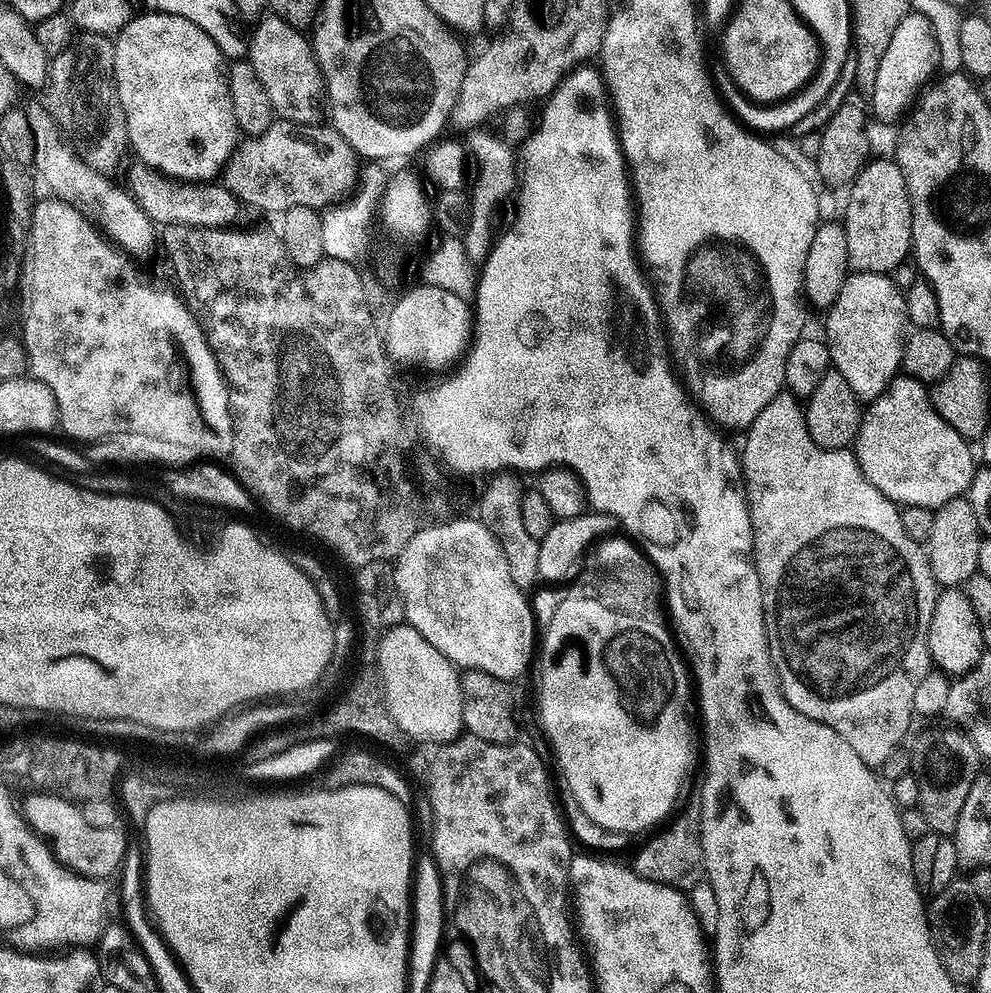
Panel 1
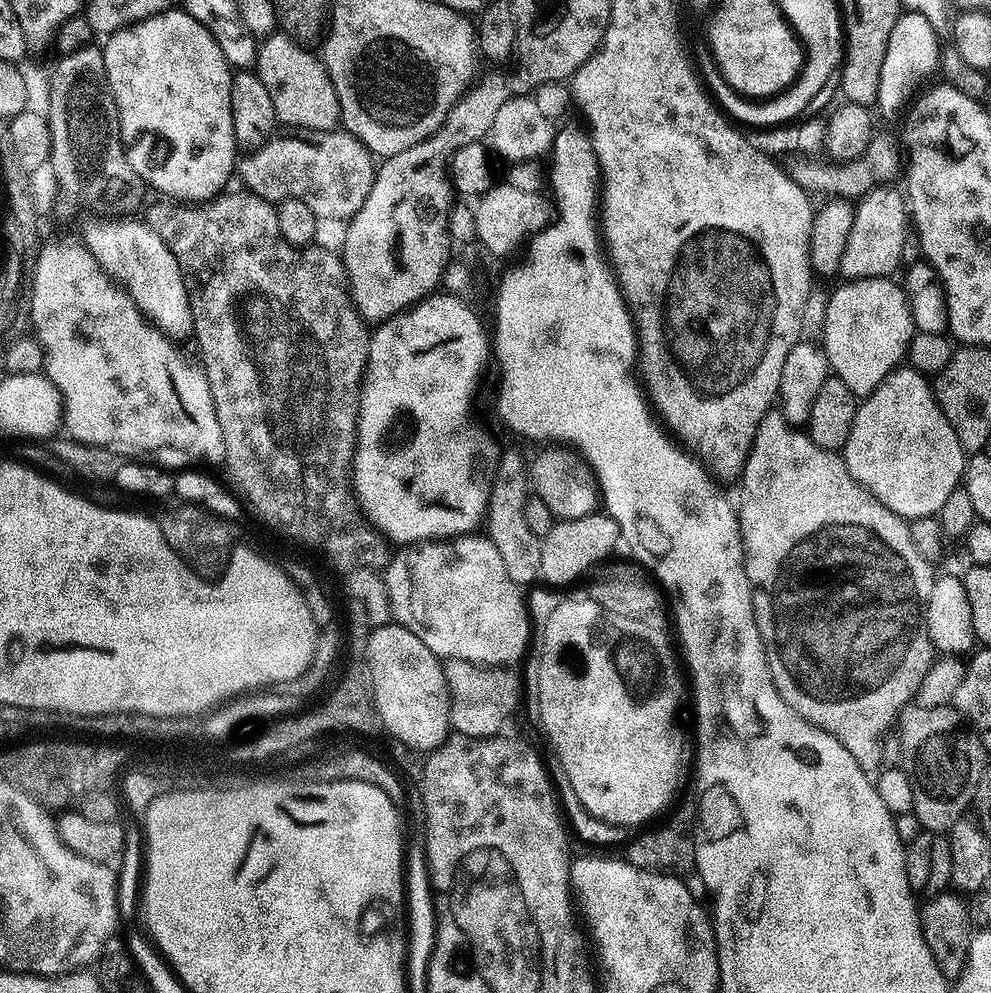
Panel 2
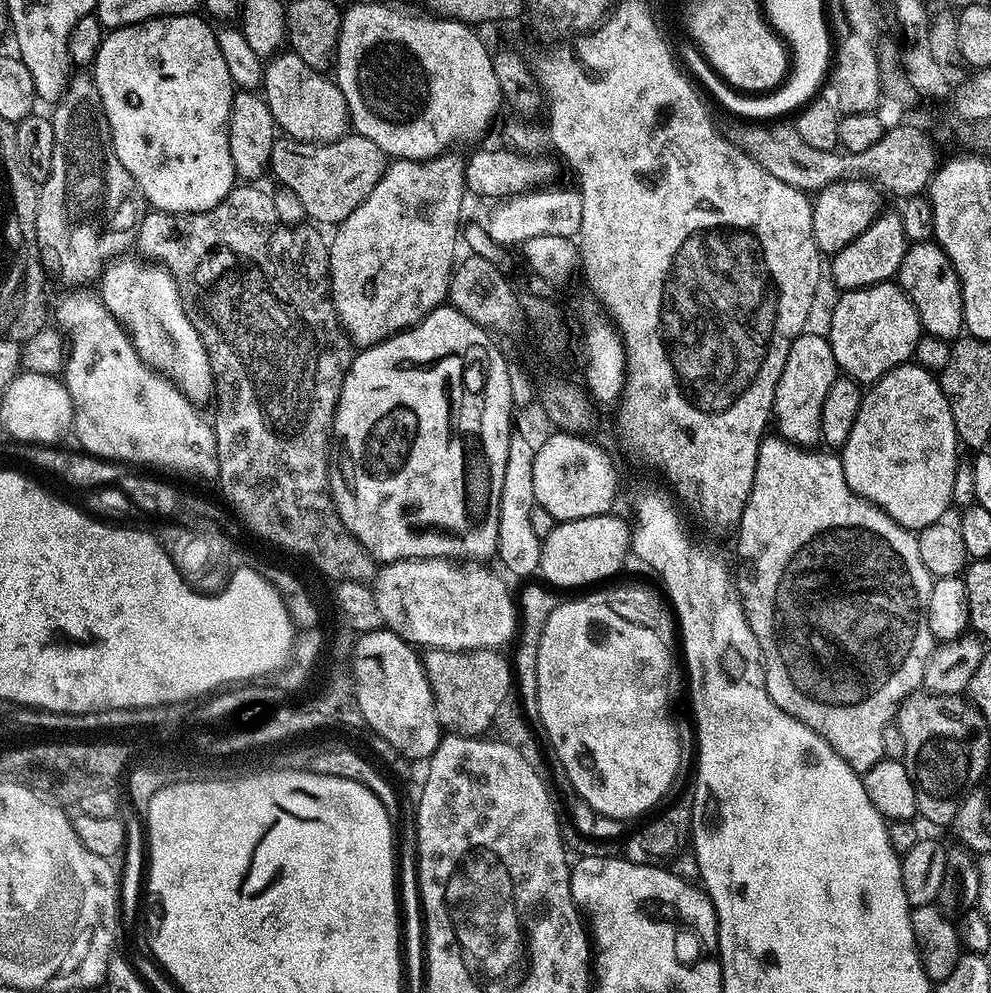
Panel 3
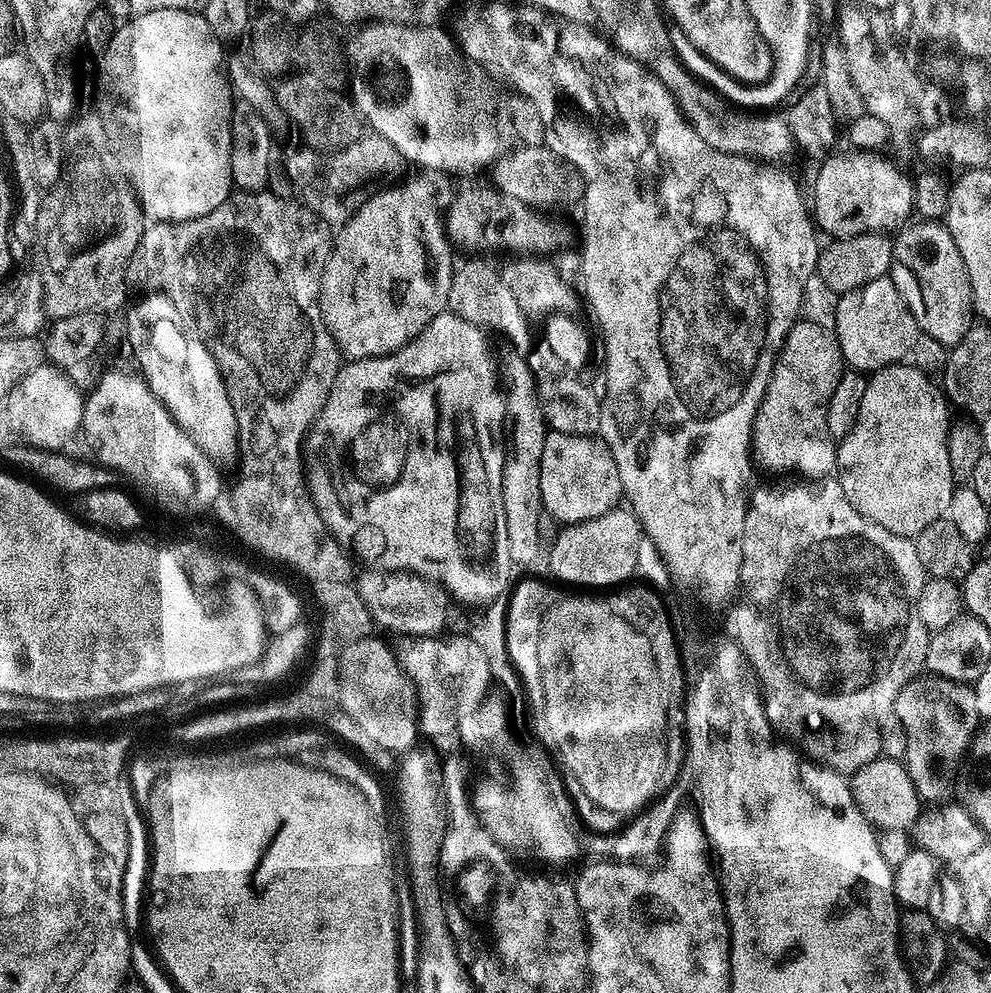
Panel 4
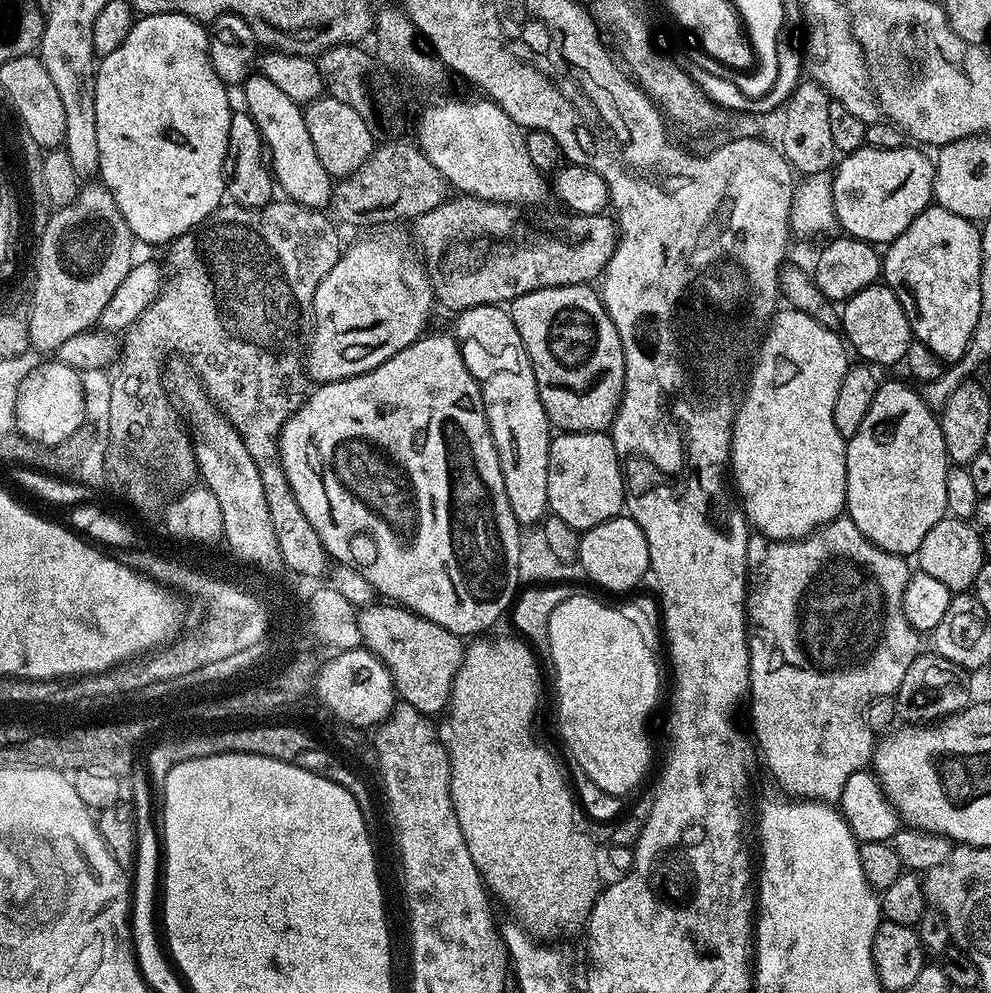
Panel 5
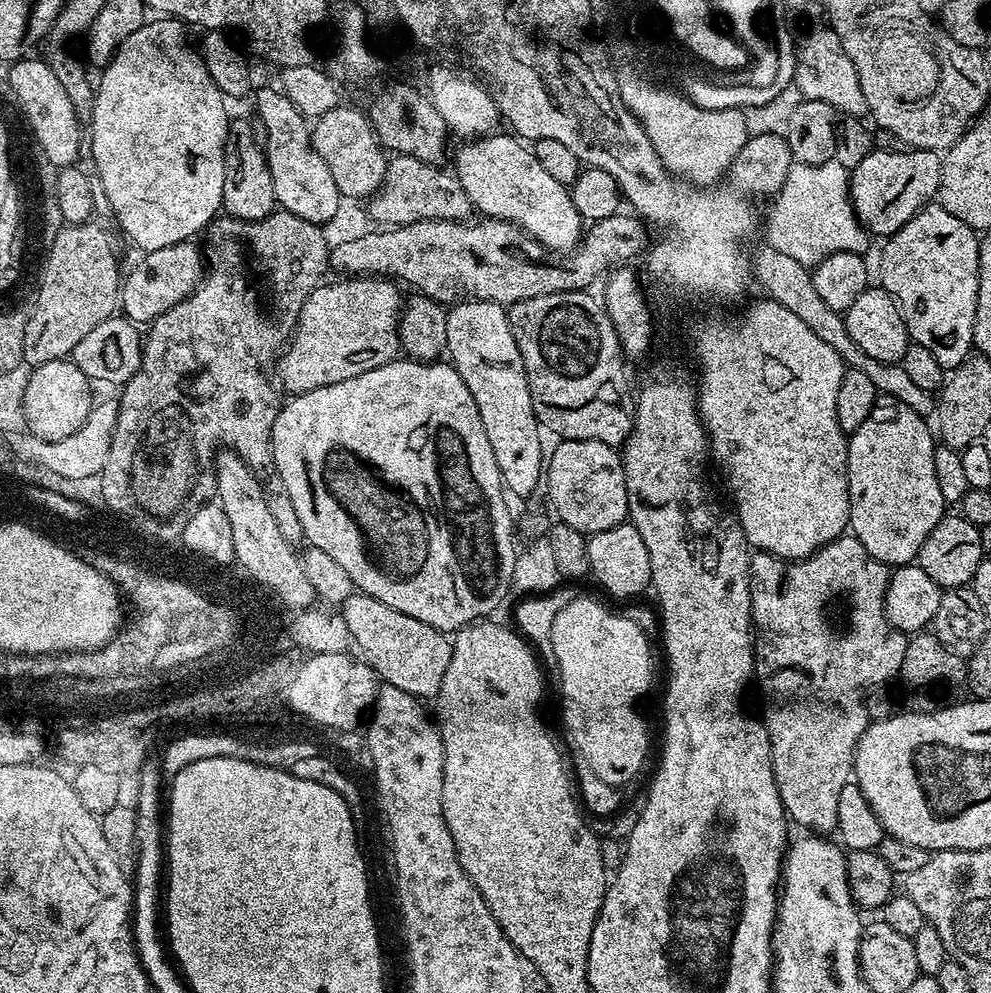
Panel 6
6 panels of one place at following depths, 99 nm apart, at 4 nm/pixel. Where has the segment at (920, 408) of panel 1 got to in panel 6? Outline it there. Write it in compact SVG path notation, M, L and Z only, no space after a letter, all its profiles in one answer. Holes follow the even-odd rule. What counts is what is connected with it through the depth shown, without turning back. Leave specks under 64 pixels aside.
M884 398L848 441L850 532L878 562L889 566L913 563L930 530L946 514L936 473L938 444L928 423L910 406Z

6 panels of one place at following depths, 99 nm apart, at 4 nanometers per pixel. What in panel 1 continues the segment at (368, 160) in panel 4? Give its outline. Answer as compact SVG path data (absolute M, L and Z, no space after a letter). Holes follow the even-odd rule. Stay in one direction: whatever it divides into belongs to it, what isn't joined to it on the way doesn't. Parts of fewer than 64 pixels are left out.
M278 118L261 135L247 137L237 145L225 165L222 182L243 205L246 203L268 212L267 214L275 214L290 206L310 206L324 210L329 206L339 205L345 198L353 195L361 175L362 164L356 151L335 128L323 123L294 124Z

